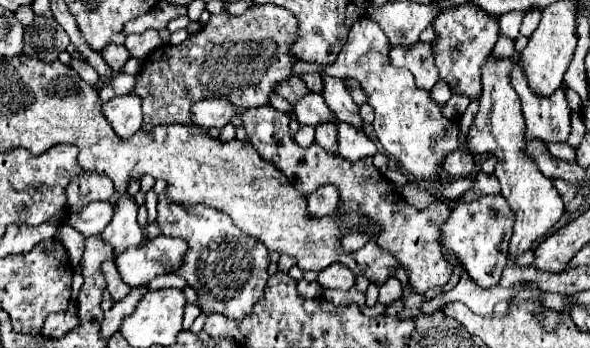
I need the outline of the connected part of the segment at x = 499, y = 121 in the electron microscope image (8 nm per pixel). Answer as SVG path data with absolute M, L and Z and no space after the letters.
M488 57L484 69L482 69L482 97L480 97L480 109L474 117L474 123L470 127L470 133L466 137L466 145L470 151L488 151L496 155L498 163L494 169L494 175L498 177L502 185L502 195L516 211L516 223L514 223L514 235L510 239L510 253L508 253L508 265L516 265L518 255L528 251L536 239L542 239L550 227L564 215L564 203L556 187L552 185L552 179L546 179L542 173L538 173L538 167L522 153L522 141L524 141L524 117L520 109L520 101L516 91L510 87L510 65L512 59L494 61Z

